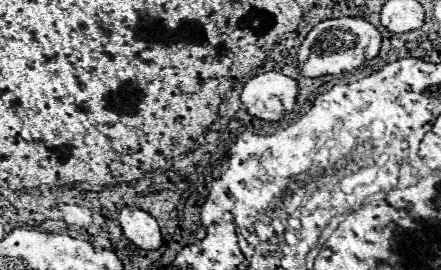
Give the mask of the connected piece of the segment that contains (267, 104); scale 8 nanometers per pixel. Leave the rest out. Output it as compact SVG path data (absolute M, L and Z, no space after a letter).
M263 72L253 76L243 92L241 102L251 116L261 120L281 120L297 104L299 82L283 72Z

